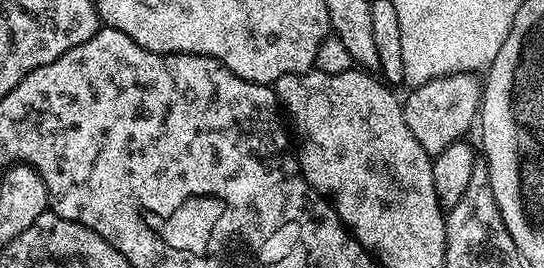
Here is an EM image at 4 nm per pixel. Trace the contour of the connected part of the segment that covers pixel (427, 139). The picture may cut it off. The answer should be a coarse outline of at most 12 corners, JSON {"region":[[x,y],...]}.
{"region":[[473,75],[409,89],[404,122],[432,158],[459,143],[480,112]]}

